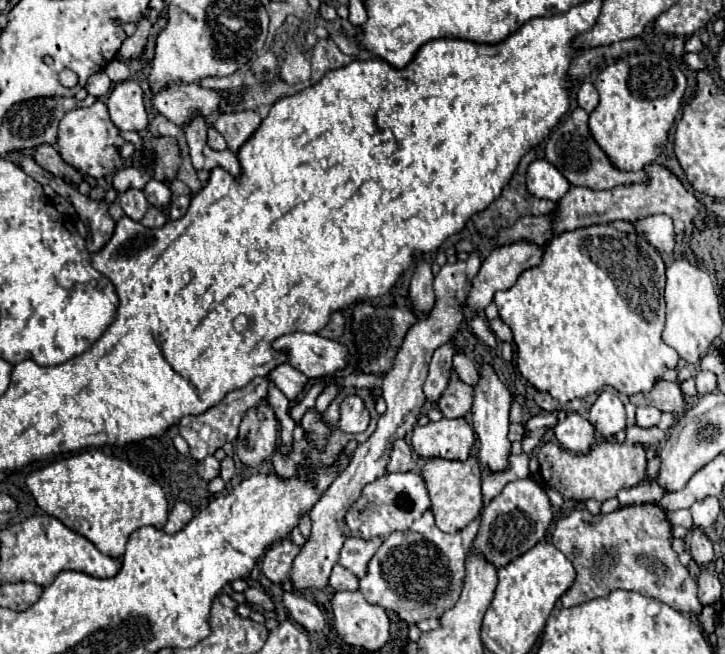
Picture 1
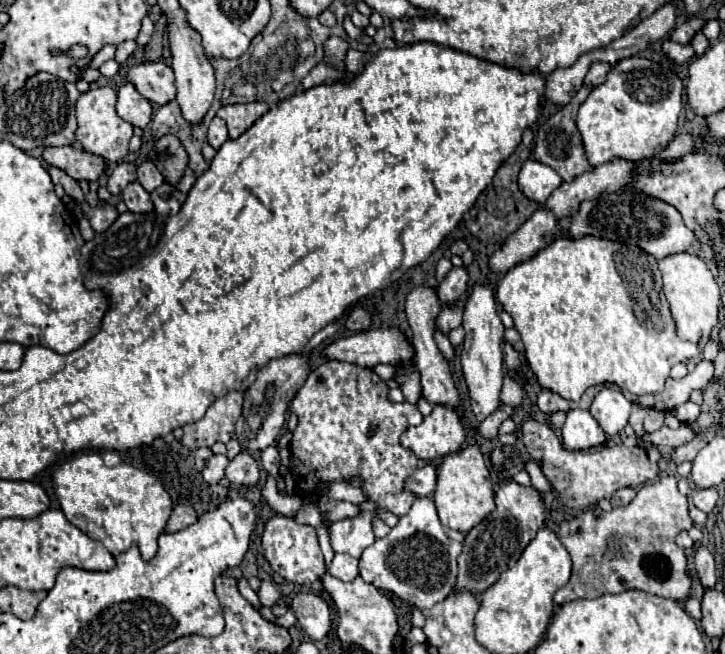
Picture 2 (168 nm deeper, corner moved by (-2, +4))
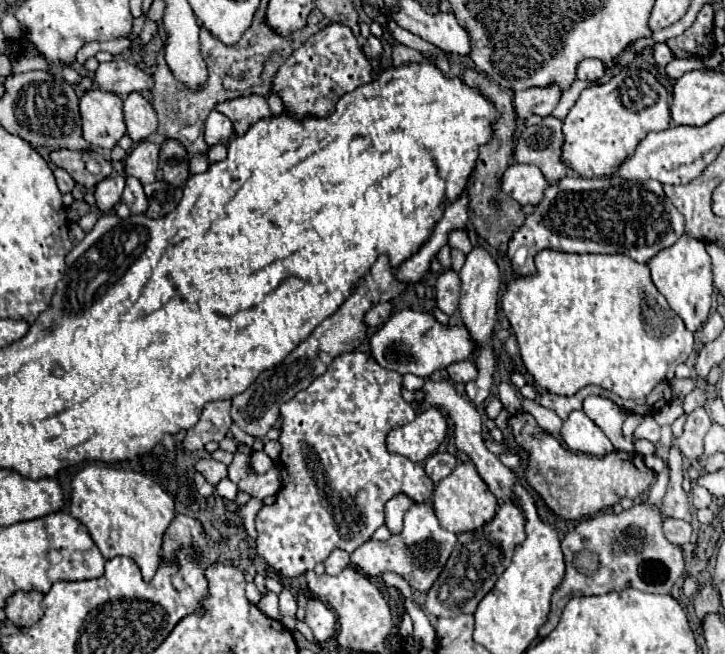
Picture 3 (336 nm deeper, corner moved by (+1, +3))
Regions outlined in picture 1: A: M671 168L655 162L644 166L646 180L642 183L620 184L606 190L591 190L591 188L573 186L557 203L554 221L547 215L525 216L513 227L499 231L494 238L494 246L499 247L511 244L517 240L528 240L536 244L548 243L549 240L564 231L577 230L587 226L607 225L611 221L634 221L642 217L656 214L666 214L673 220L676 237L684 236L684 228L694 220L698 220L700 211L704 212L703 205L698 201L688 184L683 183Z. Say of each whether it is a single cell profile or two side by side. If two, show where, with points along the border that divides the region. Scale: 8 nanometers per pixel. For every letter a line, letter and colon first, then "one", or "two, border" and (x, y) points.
A: one

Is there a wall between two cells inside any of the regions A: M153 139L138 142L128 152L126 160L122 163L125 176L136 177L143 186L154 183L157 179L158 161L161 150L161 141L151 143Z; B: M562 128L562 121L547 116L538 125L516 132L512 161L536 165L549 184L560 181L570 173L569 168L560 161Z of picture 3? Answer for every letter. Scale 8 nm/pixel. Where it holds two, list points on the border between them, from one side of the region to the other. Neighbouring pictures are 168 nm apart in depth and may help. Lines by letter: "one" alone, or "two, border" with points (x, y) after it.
A: one
B: one

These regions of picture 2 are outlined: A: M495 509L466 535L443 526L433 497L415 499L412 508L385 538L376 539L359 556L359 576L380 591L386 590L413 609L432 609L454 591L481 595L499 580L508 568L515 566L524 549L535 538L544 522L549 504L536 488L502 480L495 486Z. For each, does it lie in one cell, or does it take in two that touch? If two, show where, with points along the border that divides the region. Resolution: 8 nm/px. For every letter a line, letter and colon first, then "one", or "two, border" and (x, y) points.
A: two, border (465, 535), (461, 552), (456, 559), (458, 568), (455, 590)

